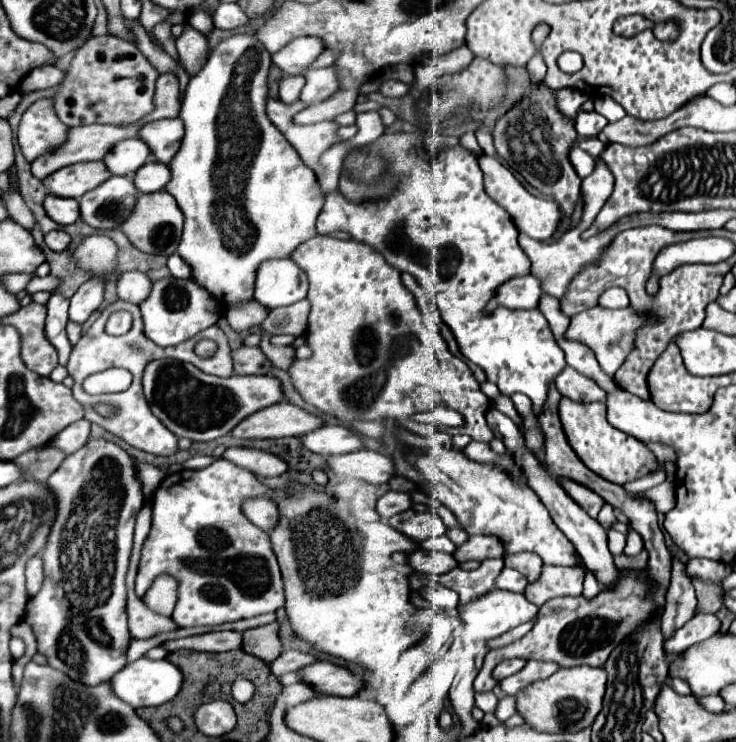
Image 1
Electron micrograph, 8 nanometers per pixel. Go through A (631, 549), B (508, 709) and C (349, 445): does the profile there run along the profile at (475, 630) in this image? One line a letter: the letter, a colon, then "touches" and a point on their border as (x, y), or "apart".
A: apart
B: apart
C: apart

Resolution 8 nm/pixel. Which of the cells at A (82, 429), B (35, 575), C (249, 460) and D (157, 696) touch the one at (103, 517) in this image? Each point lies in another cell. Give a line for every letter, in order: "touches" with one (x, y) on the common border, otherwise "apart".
A: touches (79, 448)
B: touches (43, 575)
C: apart
D: touches (118, 671)

